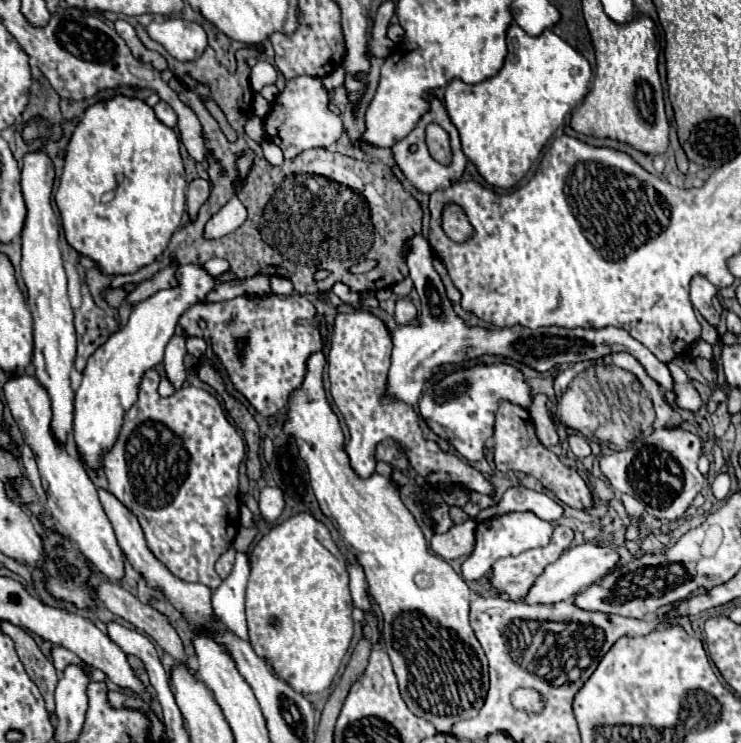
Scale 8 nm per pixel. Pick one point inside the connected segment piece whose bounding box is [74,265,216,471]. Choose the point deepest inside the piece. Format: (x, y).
(111, 379)

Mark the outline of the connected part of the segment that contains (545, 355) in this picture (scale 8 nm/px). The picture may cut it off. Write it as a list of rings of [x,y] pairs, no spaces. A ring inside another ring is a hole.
[[[422,235],[412,237],[408,243],[408,269],[414,281],[414,287],[422,301],[420,321],[418,325],[404,325],[392,333],[394,351],[392,351],[392,367],[388,373],[388,395],[404,401],[408,405],[416,405],[420,393],[426,383],[438,375],[446,365],[462,367],[484,355],[500,357],[504,363],[512,365],[528,365],[538,373],[546,373],[556,365],[564,363],[580,363],[580,361],[598,361],[612,353],[630,353],[646,373],[664,389],[672,389],[672,375],[660,359],[652,351],[648,351],[640,341],[636,341],[628,331],[618,327],[604,329],[562,329],[562,327],[540,327],[528,329],[522,325],[506,327],[506,329],[486,329],[466,325],[454,311],[452,303],[446,297],[444,283],[432,265],[432,247]]]

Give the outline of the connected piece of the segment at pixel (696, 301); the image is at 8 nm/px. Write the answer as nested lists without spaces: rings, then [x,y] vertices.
[[[694,277],[692,279],[692,289],[690,289],[690,299],[694,309],[710,323],[710,325],[718,325],[720,315],[716,313],[716,309],[712,307],[712,297],[716,295],[716,287],[712,283],[708,283],[704,277]]]

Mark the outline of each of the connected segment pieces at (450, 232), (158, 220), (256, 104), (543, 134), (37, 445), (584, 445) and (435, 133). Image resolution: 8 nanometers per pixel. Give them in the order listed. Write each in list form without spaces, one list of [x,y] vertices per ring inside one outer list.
[[[446,205],[442,223],[446,235],[454,241],[466,241],[472,235],[472,225],[468,223],[464,211],[458,205]]]
[[[118,95],[110,101],[94,103],[92,107],[86,109],[82,121],[78,123],[78,127],[76,127],[76,131],[74,131],[70,143],[68,143],[66,159],[64,159],[64,171],[62,171],[60,185],[58,185],[58,191],[56,191],[54,199],[56,199],[56,205],[60,209],[64,235],[66,235],[66,241],[68,241],[70,247],[74,247],[80,255],[90,257],[98,265],[102,275],[112,277],[112,275],[132,275],[132,273],[136,273],[138,269],[142,269],[144,265],[150,265],[152,261],[156,261],[164,253],[164,249],[170,243],[172,233],[182,223],[182,215],[184,215],[184,209],[186,209],[186,171],[184,171],[184,161],[182,161],[182,155],[180,155],[180,147],[178,147],[178,135],[174,133],[174,129],[160,123],[154,115],[154,109],[148,107],[140,99]]]
[[[254,95],[254,101],[252,101],[252,107],[254,107],[254,113],[258,115],[258,117],[266,117],[268,115],[268,111],[270,111],[270,103],[262,97],[262,95]]]
[[[512,23],[508,29],[508,57],[500,73],[492,79],[486,79],[480,87],[478,83],[466,85],[460,79],[450,81],[444,93],[444,107],[460,133],[464,155],[476,165],[486,183],[500,189],[512,189],[530,171],[532,163],[540,157],[544,145],[562,125],[564,117],[586,97],[590,79],[590,63],[554,31],[548,29],[538,37],[530,37],[516,23]]]
[[[20,375],[20,377],[10,377],[8,383],[4,385],[4,395],[6,403],[12,411],[12,417],[16,425],[22,431],[24,443],[32,449],[40,477],[42,477],[42,487],[48,495],[46,507],[50,515],[56,521],[56,527],[60,533],[72,539],[72,543],[82,551],[82,555],[112,583],[120,583],[124,579],[124,553],[116,541],[112,523],[108,521],[94,483],[90,481],[86,469],[82,463],[76,459],[76,455],[70,455],[64,447],[56,443],[56,439],[50,433],[50,419],[52,419],[52,409],[50,409],[50,399],[46,389],[30,375]]]
[[[568,435],[566,441],[568,441],[570,449],[574,451],[574,455],[576,455],[578,459],[582,459],[582,457],[586,457],[586,455],[592,453],[592,451],[590,451],[590,445],[588,445],[588,441],[586,441],[586,437],[582,437],[582,435]]]
[[[428,125],[426,129],[426,143],[430,149],[430,155],[440,161],[440,163],[448,163],[450,161],[450,141],[448,141],[448,133],[440,127],[440,125]]]

